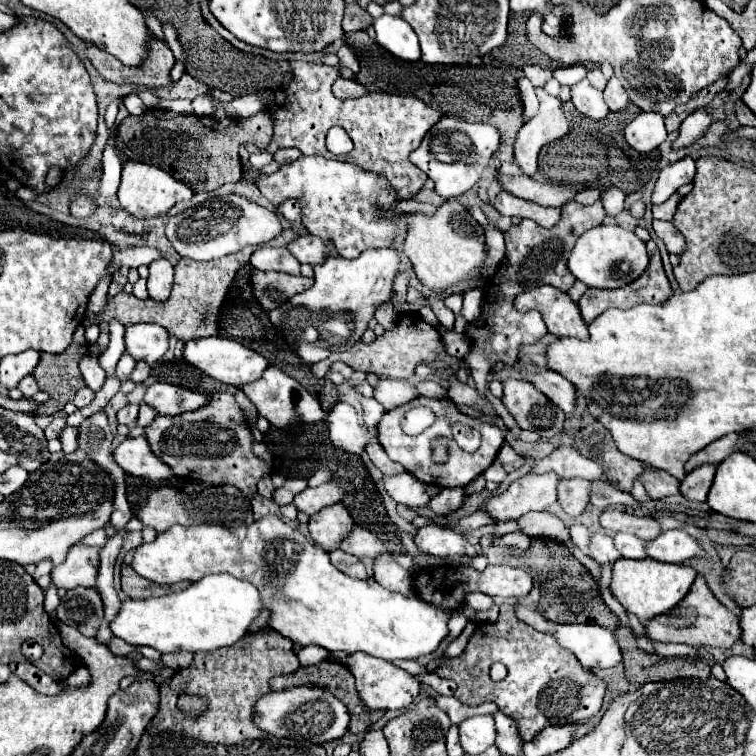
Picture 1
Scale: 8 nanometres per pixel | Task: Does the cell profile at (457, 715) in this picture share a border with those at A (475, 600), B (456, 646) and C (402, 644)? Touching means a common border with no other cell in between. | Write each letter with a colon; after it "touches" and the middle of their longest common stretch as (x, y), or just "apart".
A: apart
B: apart
C: apart

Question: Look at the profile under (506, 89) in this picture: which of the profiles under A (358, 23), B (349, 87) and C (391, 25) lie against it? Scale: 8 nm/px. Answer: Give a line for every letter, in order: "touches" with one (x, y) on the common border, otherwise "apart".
A: touches (354, 31)
B: touches (363, 84)
C: touches (394, 54)

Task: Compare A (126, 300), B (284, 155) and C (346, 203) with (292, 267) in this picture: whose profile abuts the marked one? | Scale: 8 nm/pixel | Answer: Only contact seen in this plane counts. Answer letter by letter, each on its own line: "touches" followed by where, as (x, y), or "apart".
A: touches (252, 253)
B: apart
C: apart

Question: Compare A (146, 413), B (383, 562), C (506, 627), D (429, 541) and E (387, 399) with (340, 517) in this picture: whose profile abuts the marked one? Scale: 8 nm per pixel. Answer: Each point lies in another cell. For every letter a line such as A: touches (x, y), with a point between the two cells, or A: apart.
A: apart
B: apart
C: apart
D: apart
E: apart

